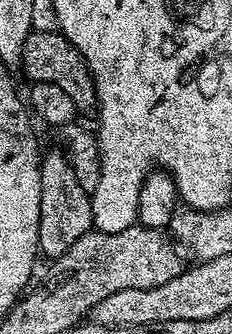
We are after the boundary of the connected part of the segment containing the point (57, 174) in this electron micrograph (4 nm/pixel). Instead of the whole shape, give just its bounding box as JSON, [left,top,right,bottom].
[39,152,93,259]

